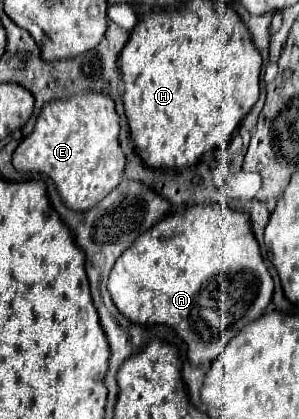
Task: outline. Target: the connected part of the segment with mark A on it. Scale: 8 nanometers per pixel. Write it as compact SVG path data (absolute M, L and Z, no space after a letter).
M215 203L215 205L191 205L187 207L183 213L173 213L169 215L167 219L159 221L155 227L151 227L147 233L139 235L139 241L135 241L135 245L131 245L131 249L127 249L119 261L113 265L111 269L111 277L109 277L109 283L107 283L107 289L109 289L109 295L115 303L115 307L131 321L131 323L137 323L137 325L169 325L185 343L187 343L187 357L191 361L191 365L207 365L211 361L215 361L215 357L219 357L219 353L223 353L223 349L227 347L227 343L251 321L259 319L263 315L263 311L267 309L267 305L271 303L271 295L273 295L273 279L271 279L271 273L267 269L267 265L263 263L263 257L261 257L261 249L259 249L259 243L255 241L255 235L251 233L251 223L249 223L249 217L241 211L233 211L221 203Z

